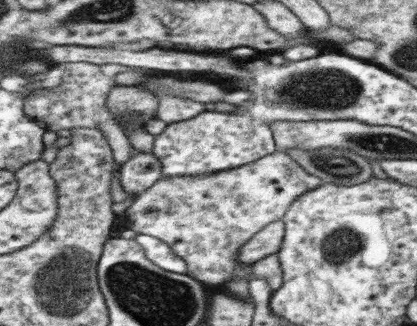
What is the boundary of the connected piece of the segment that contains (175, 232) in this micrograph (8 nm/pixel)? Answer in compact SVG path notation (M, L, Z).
M276 150L250 165L239 168L195 176L160 178L156 184L136 196L127 208L125 216L130 220L128 229L136 231L137 234L155 236L166 242L172 252L187 262L188 275L205 282L206 285L217 287L231 280L232 272L238 266L238 262L234 262L234 250L238 250L240 244L252 240L266 225L282 219L302 194L318 188L321 183L321 178L310 174L288 153Z

